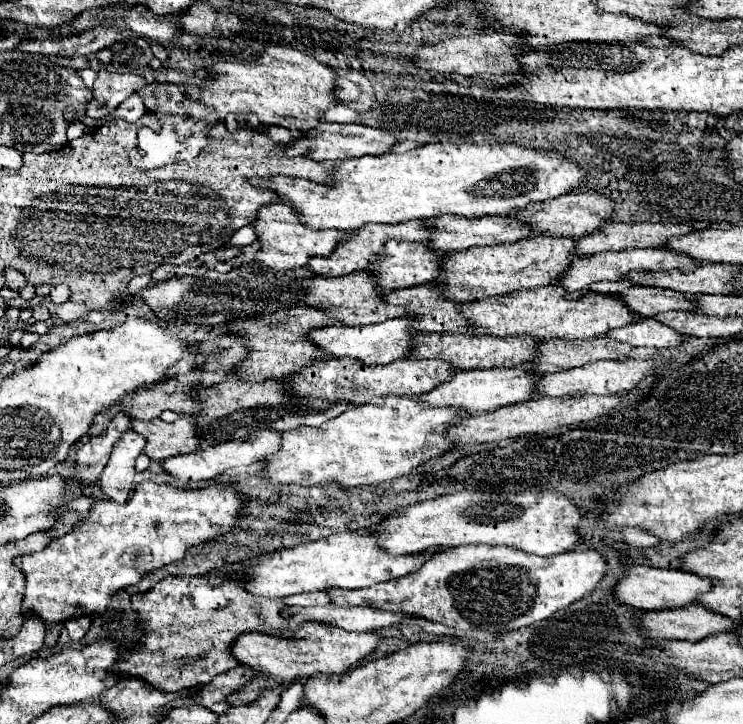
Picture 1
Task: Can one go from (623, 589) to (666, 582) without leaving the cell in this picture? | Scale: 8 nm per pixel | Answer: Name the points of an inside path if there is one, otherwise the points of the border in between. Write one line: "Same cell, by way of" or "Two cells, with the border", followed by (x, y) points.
Same cell, by way of (665, 577)

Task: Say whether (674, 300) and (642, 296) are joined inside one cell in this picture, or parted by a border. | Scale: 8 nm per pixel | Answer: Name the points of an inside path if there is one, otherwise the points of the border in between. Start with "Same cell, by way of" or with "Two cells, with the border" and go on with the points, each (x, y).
Same cell, by way of (646, 298)

